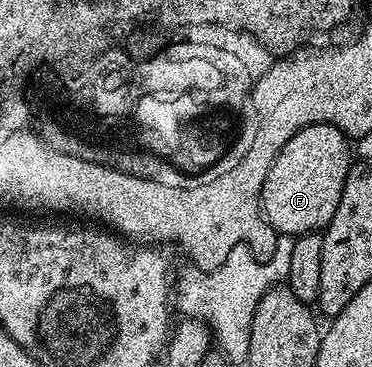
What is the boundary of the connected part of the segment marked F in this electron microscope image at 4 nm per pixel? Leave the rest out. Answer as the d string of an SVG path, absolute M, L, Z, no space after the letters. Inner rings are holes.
M314 123L299 130L285 143L269 165L269 173L265 177L265 185L259 198L268 228L272 227L279 235L294 237L319 233L326 229L329 221L333 221L333 213L337 213L337 201L341 201L341 189L345 189L345 181L352 168L346 142L348 143L346 135L335 126Z

